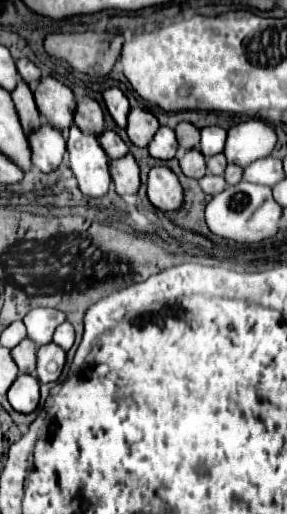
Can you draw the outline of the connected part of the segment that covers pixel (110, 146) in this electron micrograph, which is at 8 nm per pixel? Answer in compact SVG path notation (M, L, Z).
M106 130L102 136L100 136L100 146L104 148L104 152L112 158L112 160L118 160L118 158L124 158L130 154L128 146L124 144L124 140L112 132L112 130Z

